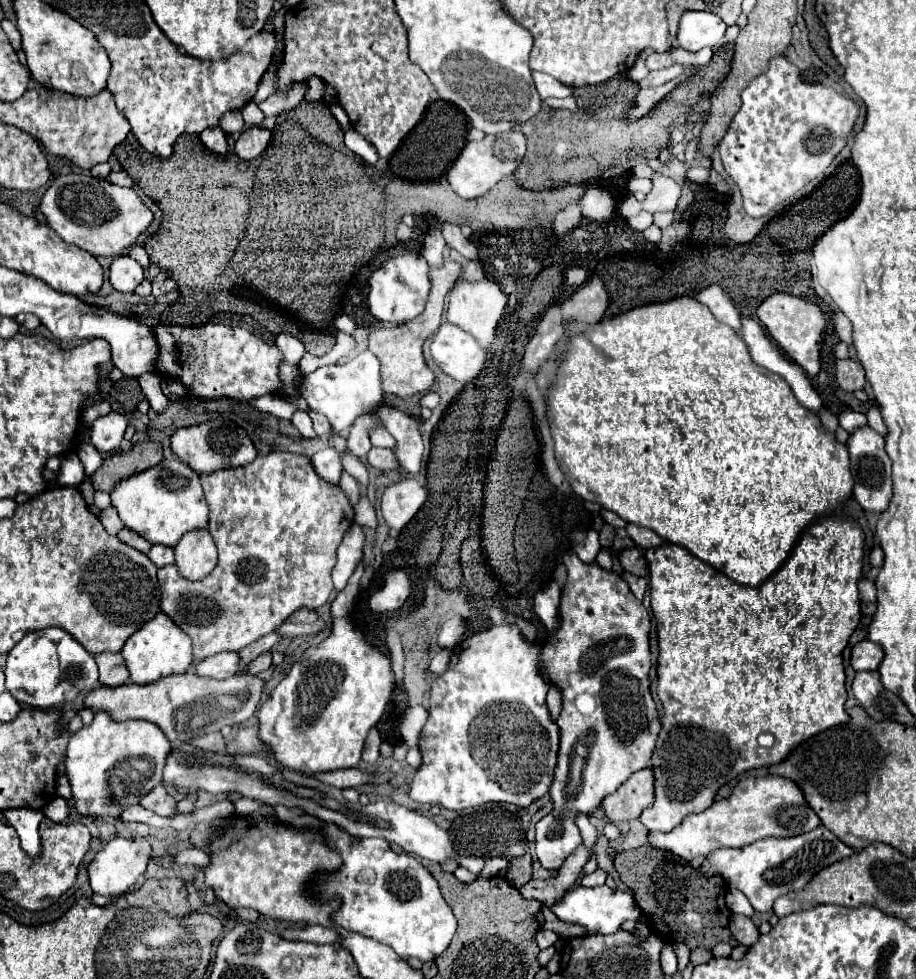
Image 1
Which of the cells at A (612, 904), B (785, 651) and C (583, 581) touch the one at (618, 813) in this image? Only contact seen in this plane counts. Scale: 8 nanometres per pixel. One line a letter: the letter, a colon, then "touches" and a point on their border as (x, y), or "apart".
A: apart
B: touches (653, 790)
C: touches (621, 783)

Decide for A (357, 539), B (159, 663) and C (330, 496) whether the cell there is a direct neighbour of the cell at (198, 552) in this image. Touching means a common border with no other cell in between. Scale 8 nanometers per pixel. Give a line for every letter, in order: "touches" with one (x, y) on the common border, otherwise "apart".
A: apart
B: apart
C: touches (210, 571)

